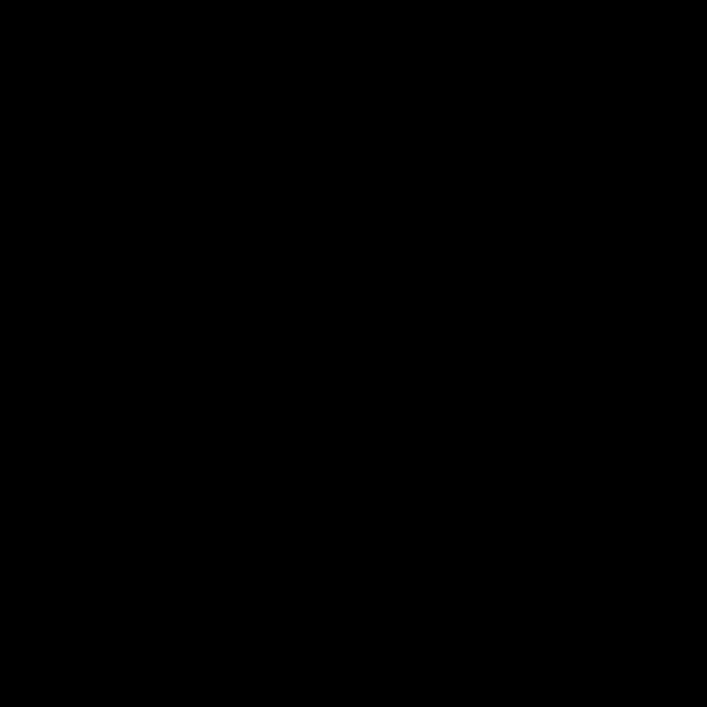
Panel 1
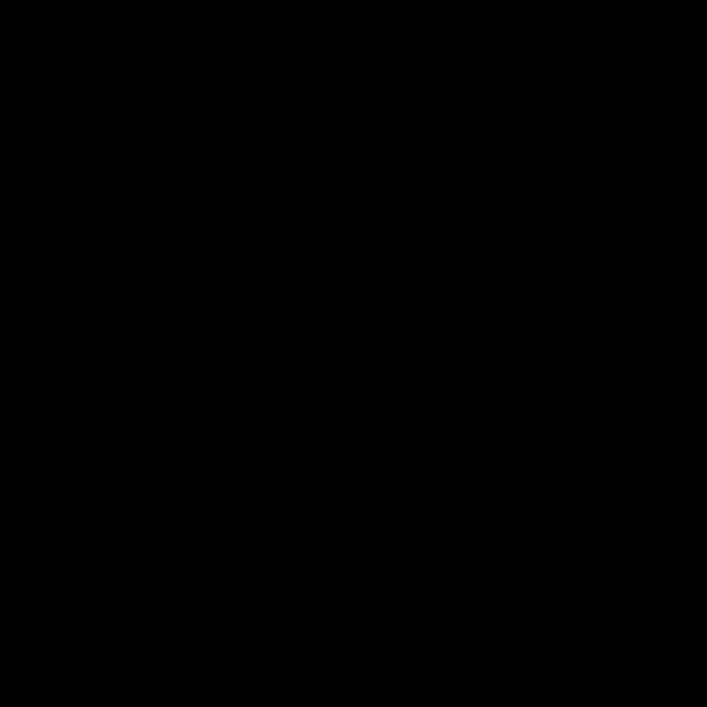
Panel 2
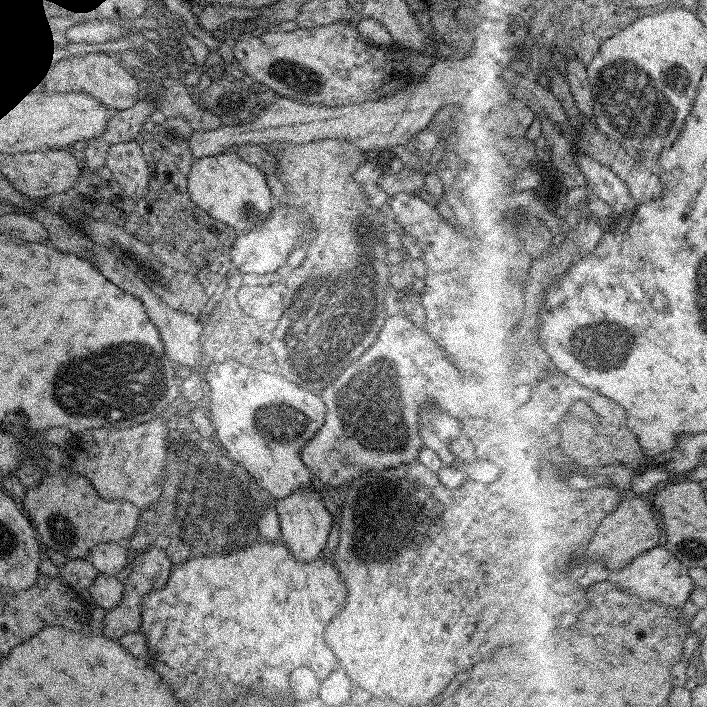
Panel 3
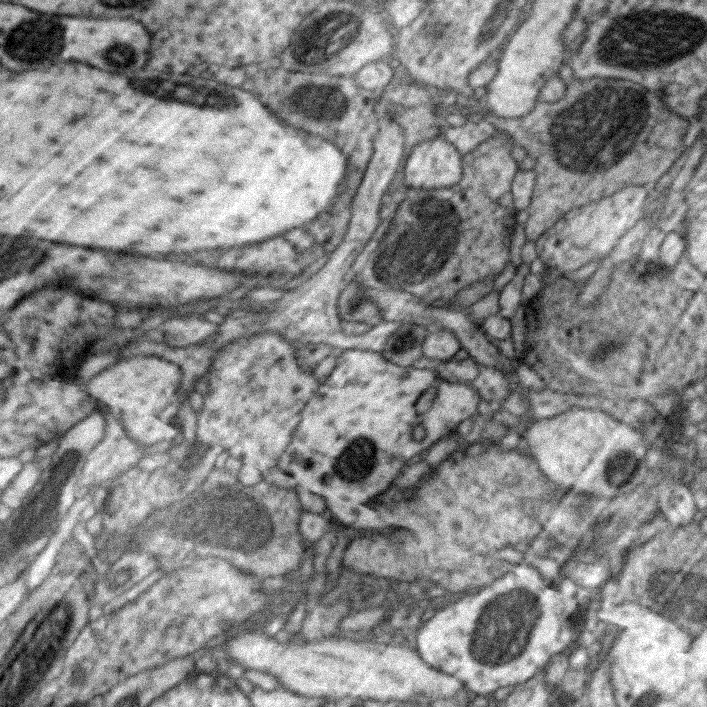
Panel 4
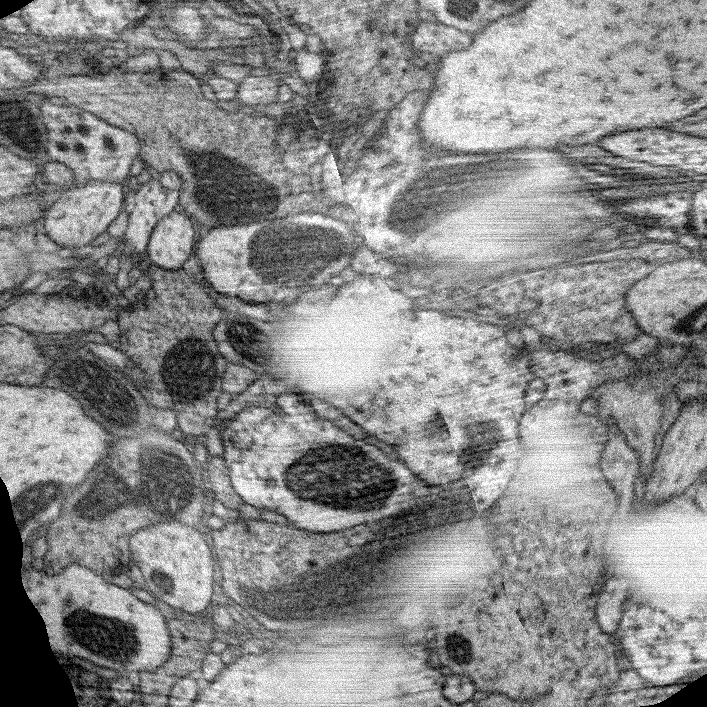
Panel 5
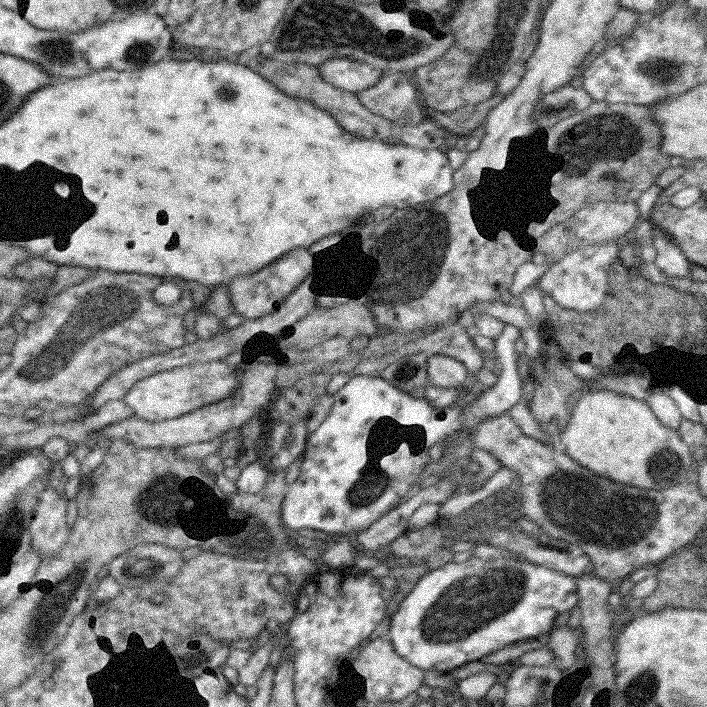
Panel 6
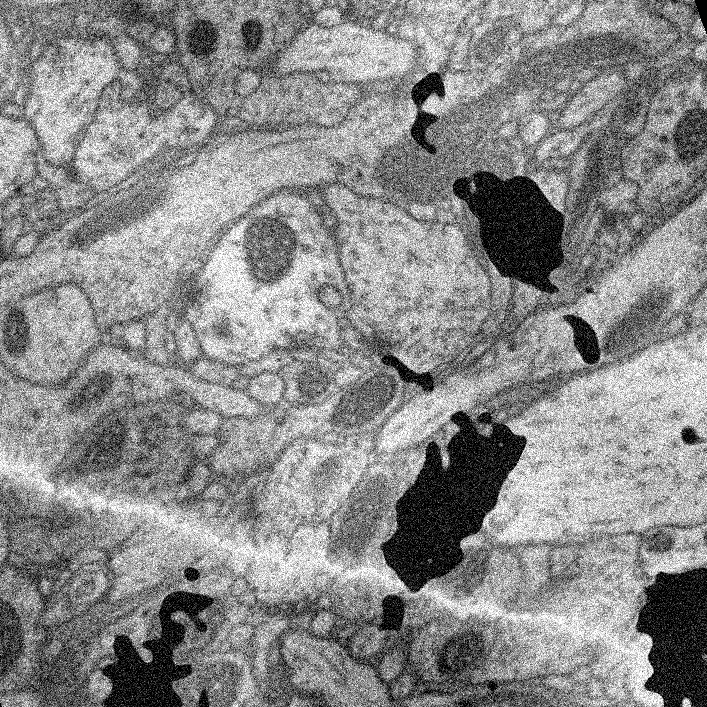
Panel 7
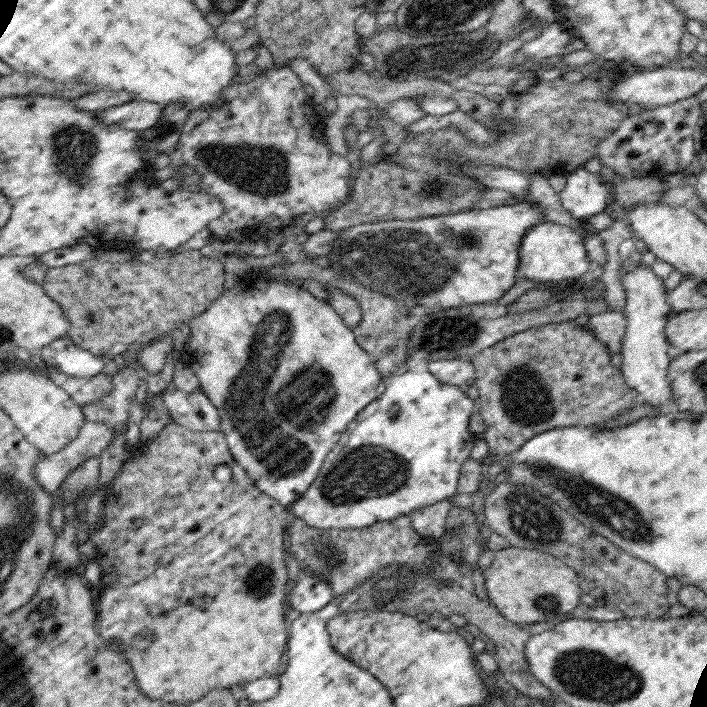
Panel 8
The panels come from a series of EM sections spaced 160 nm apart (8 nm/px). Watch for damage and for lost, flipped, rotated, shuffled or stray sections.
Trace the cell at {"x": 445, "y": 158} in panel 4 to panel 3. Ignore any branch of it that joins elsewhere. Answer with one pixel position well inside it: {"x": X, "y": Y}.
{"x": 228, "y": 189}

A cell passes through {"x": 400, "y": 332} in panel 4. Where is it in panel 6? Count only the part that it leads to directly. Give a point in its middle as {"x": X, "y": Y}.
{"x": 410, "y": 372}

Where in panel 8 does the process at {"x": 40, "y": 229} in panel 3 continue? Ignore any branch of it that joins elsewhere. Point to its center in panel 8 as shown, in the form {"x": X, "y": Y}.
{"x": 646, "y": 357}

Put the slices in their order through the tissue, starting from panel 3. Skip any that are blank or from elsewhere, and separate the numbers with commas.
3, 8, 5, 7, 4, 6

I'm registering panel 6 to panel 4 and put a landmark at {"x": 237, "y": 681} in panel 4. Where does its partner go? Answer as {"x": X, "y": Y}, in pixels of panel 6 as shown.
{"x": 239, "y": 681}

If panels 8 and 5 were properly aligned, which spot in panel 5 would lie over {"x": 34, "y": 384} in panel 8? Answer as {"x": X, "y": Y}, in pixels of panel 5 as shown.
{"x": 699, "y": 383}

